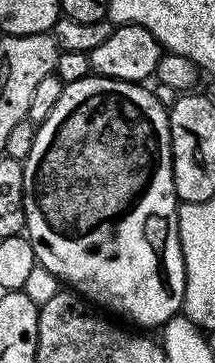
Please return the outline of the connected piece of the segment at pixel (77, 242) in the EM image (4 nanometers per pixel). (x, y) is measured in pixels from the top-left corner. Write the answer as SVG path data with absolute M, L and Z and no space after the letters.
M90 75L86 79L78 79L78 83L65 85L61 98L50 111L49 117L38 125L34 135L34 148L30 150L30 155L23 162L24 210L26 211L24 228L28 240L34 247L34 255L39 264L47 267L54 276L60 278L65 286L71 287L79 296L89 302L97 301L97 303L92 303L97 306L105 305L106 308L113 309L114 312L121 313L124 317L129 317L136 324L133 326L136 327L144 327L140 325L163 327L171 317L177 316L183 310L186 267L178 231L178 198L172 170L168 109L158 103L151 88L140 83L115 81L95 75Z

